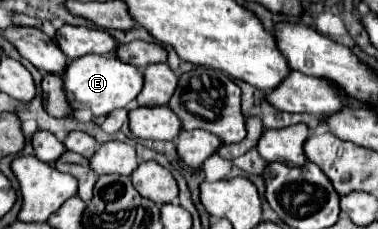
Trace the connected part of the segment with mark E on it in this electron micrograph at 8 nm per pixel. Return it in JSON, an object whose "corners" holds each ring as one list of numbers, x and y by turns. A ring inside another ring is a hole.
{"corners":[[84,55,66,65,62,73,64,93,74,109,90,109,94,117,104,117,114,109,126,107,142,91,142,71,130,63,106,55]]}

